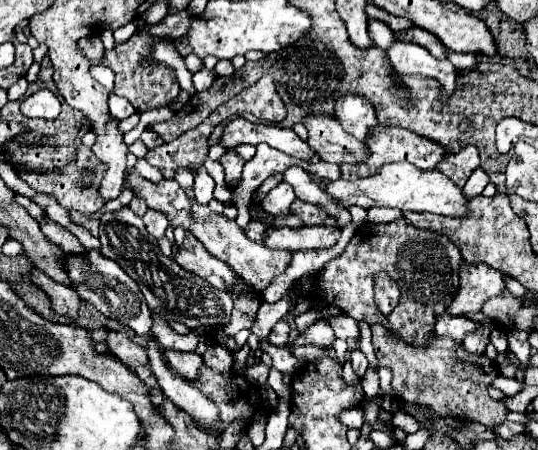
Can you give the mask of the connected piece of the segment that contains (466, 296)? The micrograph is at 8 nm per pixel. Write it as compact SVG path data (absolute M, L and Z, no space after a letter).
M462 264L458 276L458 290L452 302L446 306L446 312L452 316L460 316L464 312L480 312L488 298L498 296L504 290L504 274L488 268L486 264Z

